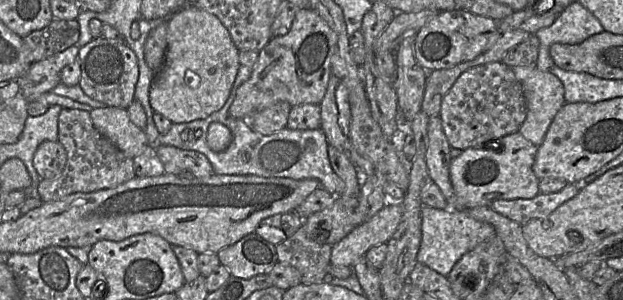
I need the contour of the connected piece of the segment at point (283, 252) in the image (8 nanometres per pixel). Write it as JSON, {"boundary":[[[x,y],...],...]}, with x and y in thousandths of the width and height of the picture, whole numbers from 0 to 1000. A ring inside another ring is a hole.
{"boundary":[[[488,750],[441,820],[446,873],[475,893],[483,913],[485,947],[520,940],[533,820],[499,800],[491,783]]]}

